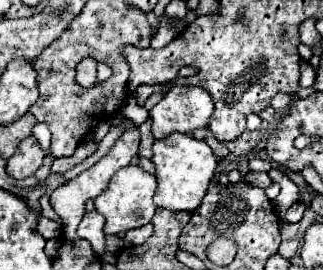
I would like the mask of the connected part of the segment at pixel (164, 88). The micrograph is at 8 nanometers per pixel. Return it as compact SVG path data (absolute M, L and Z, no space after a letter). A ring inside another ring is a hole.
M141 85L137 89L137 103L143 105L143 101L151 95L151 93L167 93L171 87L169 85Z

